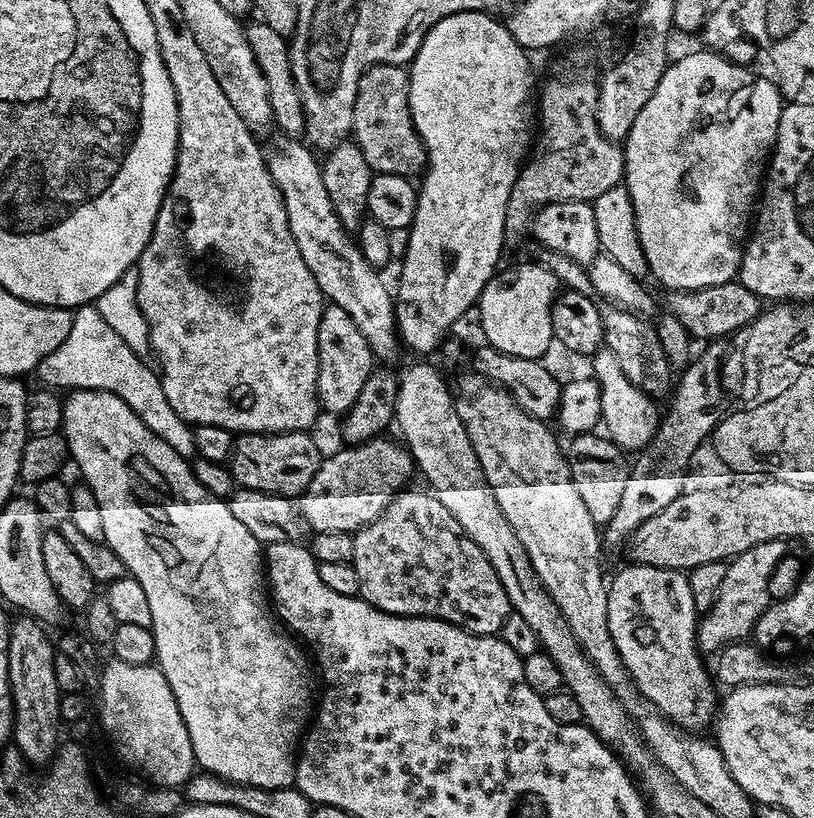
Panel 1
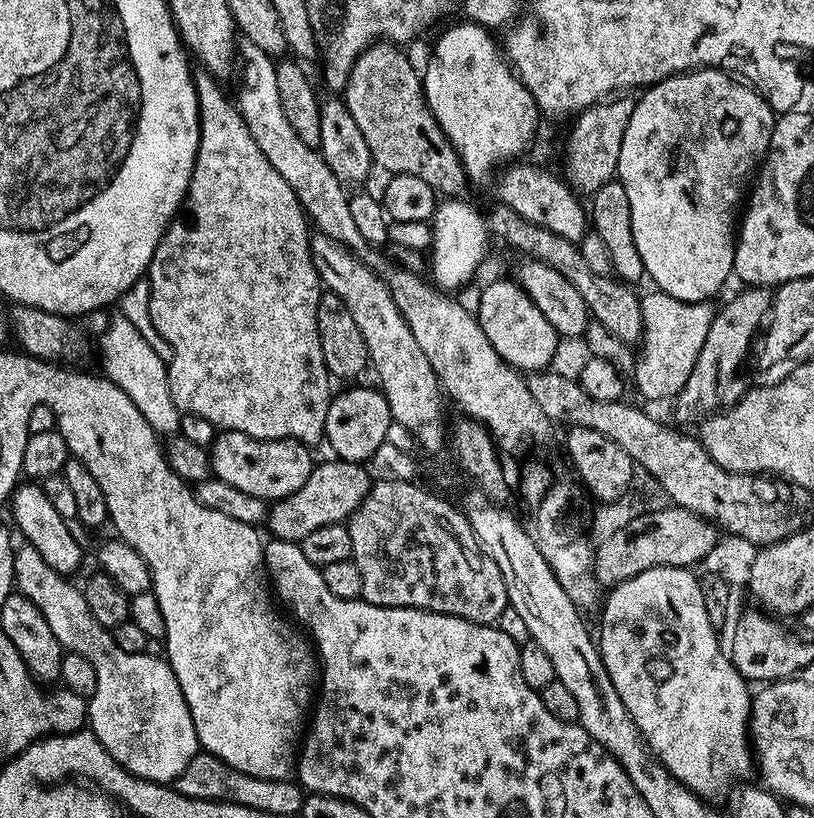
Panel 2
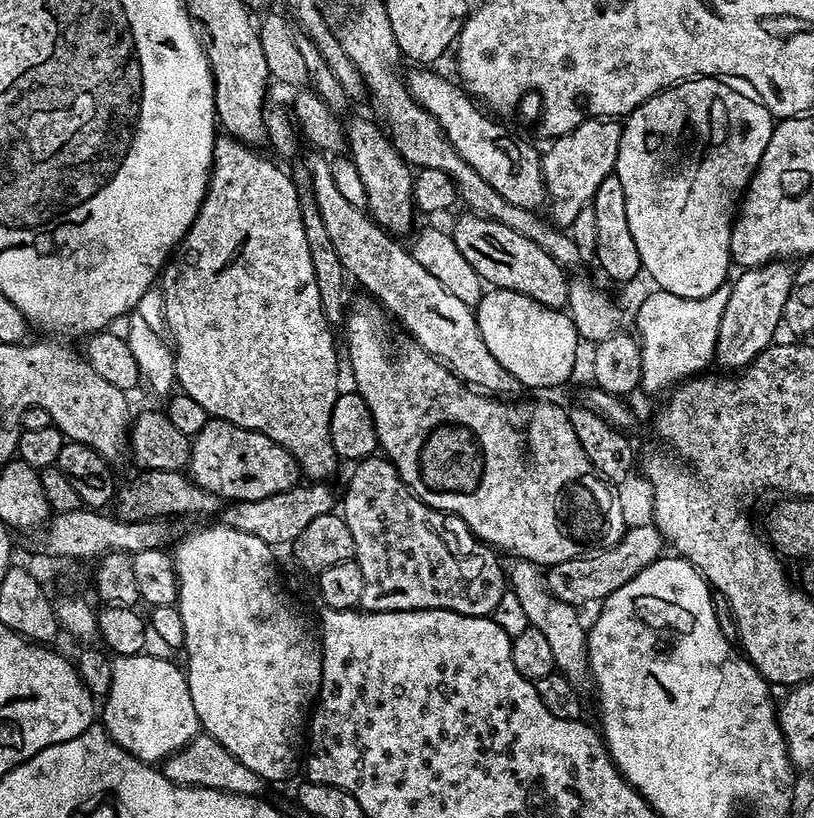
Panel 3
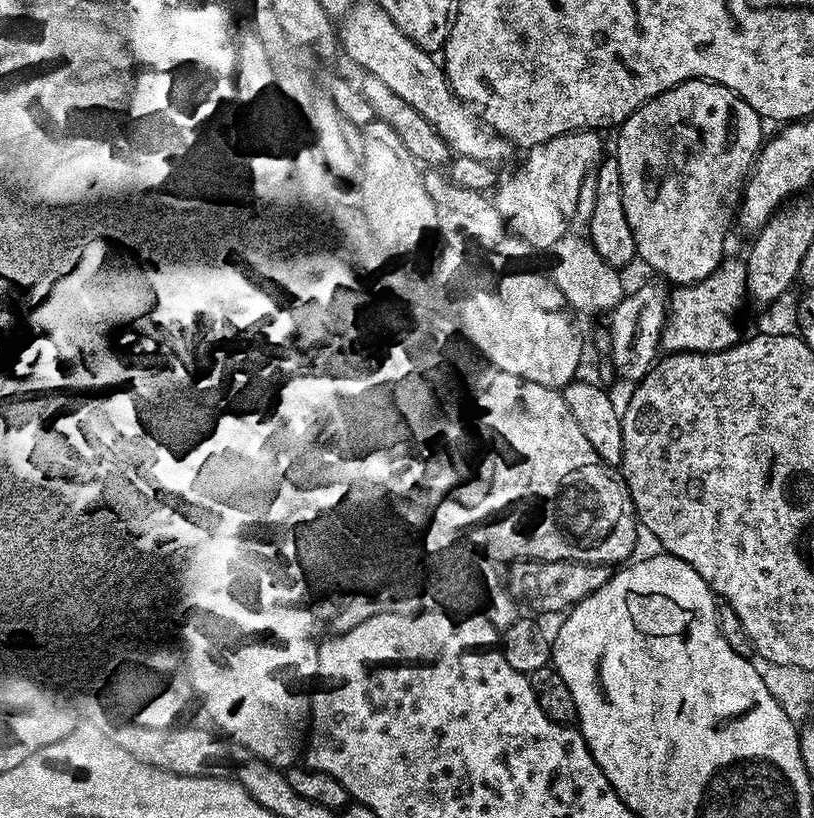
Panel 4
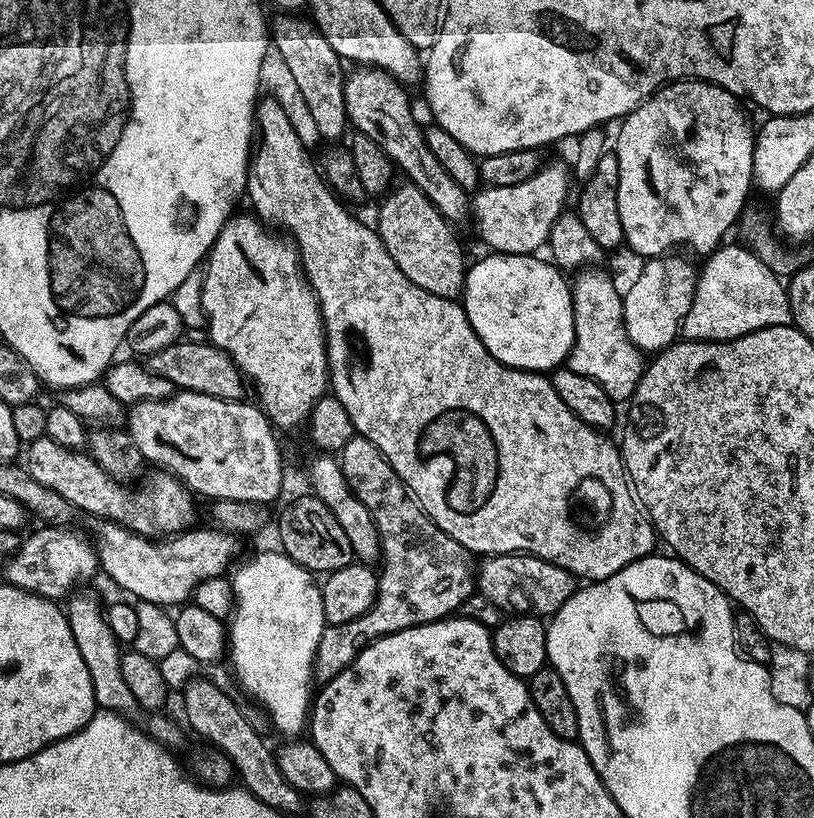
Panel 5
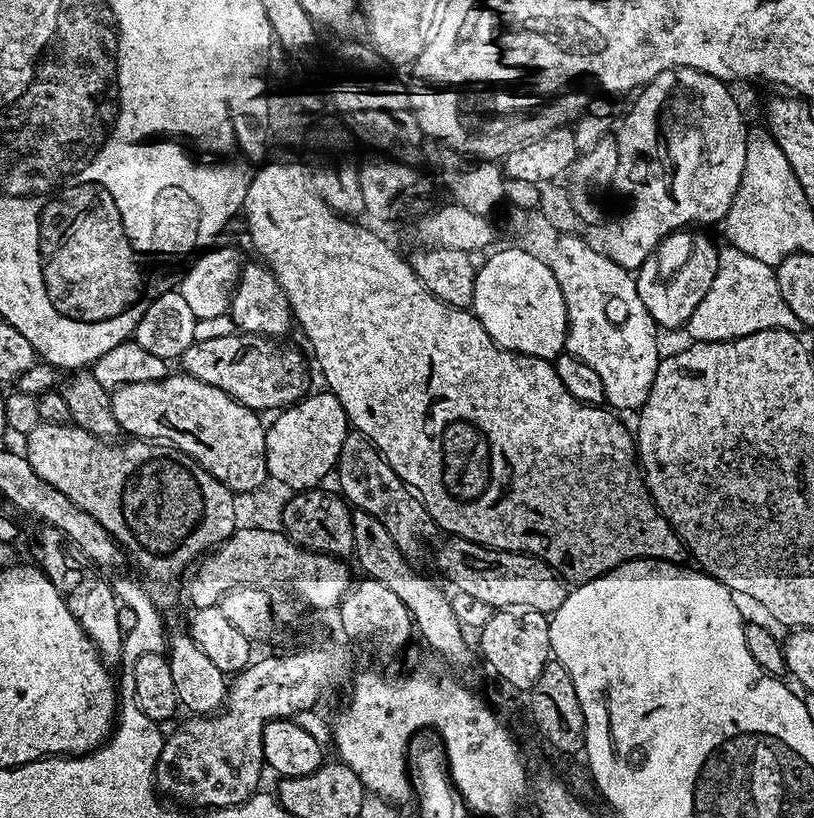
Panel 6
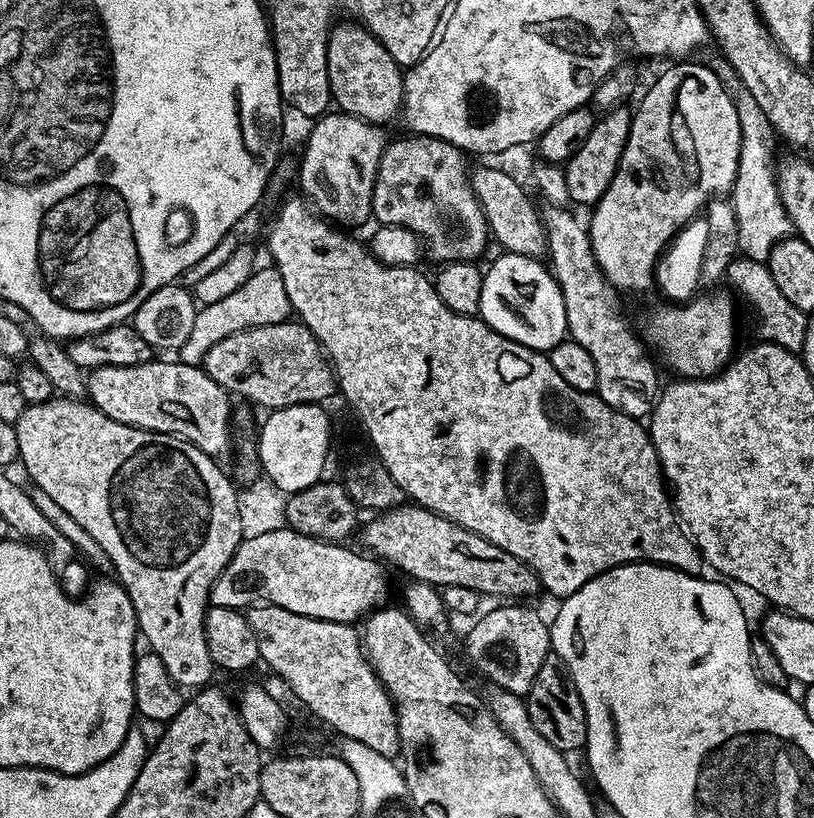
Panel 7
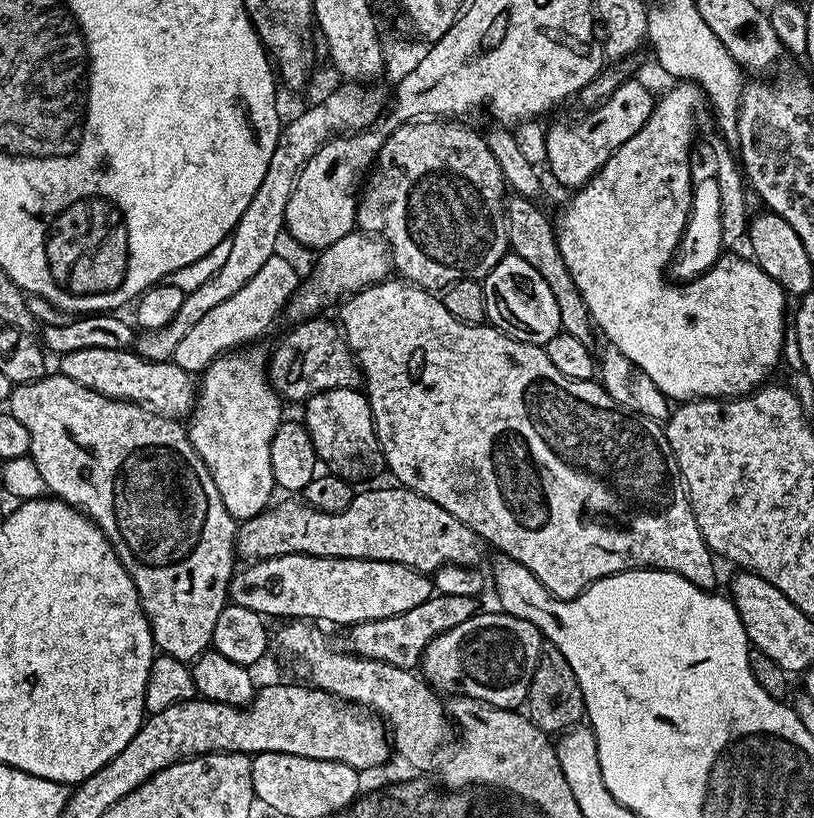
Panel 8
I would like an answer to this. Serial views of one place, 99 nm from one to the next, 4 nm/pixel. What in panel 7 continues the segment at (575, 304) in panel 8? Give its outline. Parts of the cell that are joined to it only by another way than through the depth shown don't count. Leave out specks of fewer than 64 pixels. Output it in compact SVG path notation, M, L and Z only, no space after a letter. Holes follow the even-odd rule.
M476 168L470 172L472 189L484 211L491 239L501 244L504 252L540 258L545 255L544 221L539 207L532 205L528 192L508 172L500 168Z

